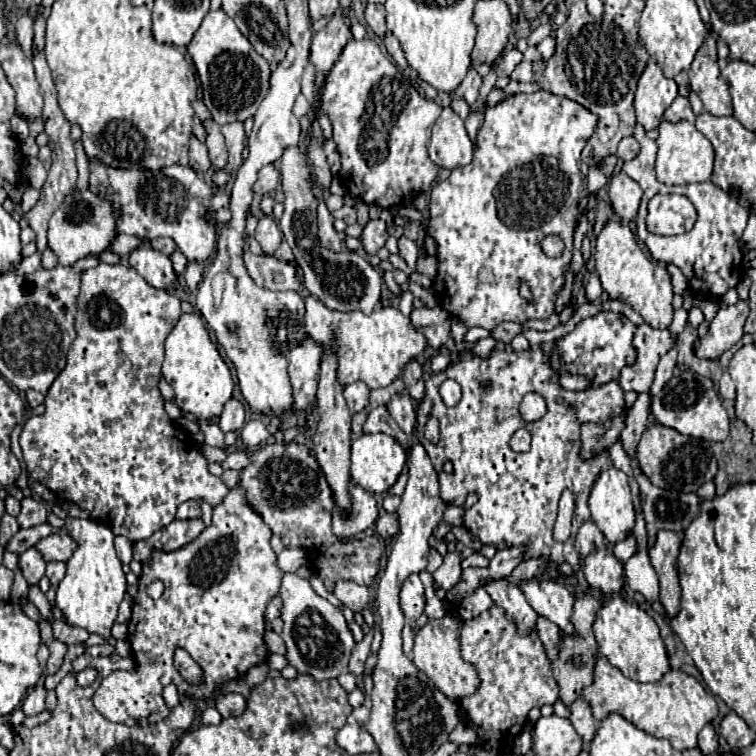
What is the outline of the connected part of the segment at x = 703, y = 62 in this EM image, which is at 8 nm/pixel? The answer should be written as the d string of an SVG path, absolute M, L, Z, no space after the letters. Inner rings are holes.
M708 31L704 45L698 49L692 69L690 69L690 87L700 95L704 109L714 117L726 117L734 113L732 97L726 81L720 75L716 63L716 33Z

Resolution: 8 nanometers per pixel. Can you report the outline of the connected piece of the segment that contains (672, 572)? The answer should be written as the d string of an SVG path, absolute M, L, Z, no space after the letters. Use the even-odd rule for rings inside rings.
M658 531L654 545L648 549L650 563L660 579L660 601L668 615L676 615L680 609L680 585L676 557L682 539L674 531Z

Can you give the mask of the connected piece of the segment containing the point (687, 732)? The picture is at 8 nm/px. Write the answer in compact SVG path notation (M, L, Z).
M600 657L594 669L594 683L582 691L584 699L590 703L594 719L602 721L608 713L620 713L624 719L634 723L638 729L652 737L668 739L674 749L696 747L698 733L718 715L718 705L712 693L708 693L694 677L684 671L670 669L656 683L640 683L626 677L620 669L612 667L606 657Z

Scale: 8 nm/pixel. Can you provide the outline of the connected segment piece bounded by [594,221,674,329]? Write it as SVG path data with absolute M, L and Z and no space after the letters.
M606 221L604 229L596 237L596 253L594 253L596 273L602 281L604 291L610 299L620 299L628 303L634 311L638 311L644 321L652 327L666 329L672 321L672 285L670 273L664 263L648 259L640 249L632 229L620 221Z

